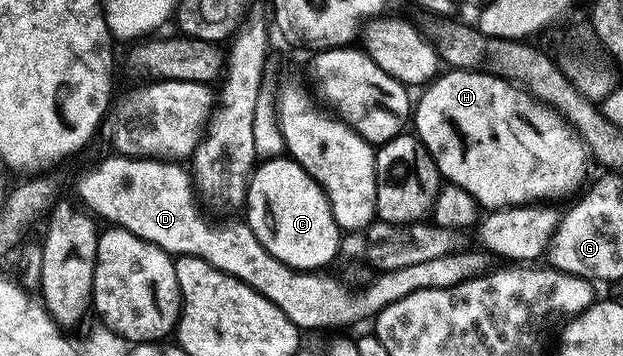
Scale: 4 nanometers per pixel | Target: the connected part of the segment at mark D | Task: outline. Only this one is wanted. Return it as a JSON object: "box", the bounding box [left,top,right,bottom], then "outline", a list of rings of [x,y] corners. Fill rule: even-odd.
{"box":[78,154,492,330],"outline":[[[110,154],[107,160],[102,160],[98,165],[95,166],[91,172],[86,173],[78,182],[78,196],[83,200],[81,203],[85,205],[87,209],[95,217],[101,218],[103,216],[107,221],[105,222],[110,226],[117,226],[128,230],[132,234],[136,234],[140,238],[144,238],[149,244],[154,244],[158,248],[163,248],[165,252],[170,253],[171,257],[177,258],[180,256],[198,256],[201,260],[208,261],[211,266],[216,270],[220,270],[224,274],[228,274],[232,278],[236,278],[240,282],[244,282],[252,290],[256,290],[256,294],[260,294],[264,298],[268,298],[268,302],[275,304],[277,308],[283,312],[283,314],[292,321],[292,323],[299,330],[306,330],[306,328],[338,328],[334,330],[346,330],[349,324],[358,324],[361,320],[369,321],[371,318],[377,316],[380,310],[384,310],[388,306],[392,306],[392,302],[400,302],[400,298],[408,298],[408,294],[412,294],[416,290],[444,290],[445,288],[451,288],[452,286],[460,286],[464,282],[476,279],[477,276],[484,276],[491,271],[492,263],[491,257],[487,255],[485,251],[477,250],[478,252],[462,252],[463,250],[455,250],[444,254],[444,258],[432,258],[432,262],[419,262],[417,266],[400,266],[400,270],[392,270],[391,272],[383,272],[375,275],[374,280],[366,288],[359,288],[357,290],[351,290],[347,285],[343,284],[341,279],[335,278],[334,280],[330,276],[322,276],[326,274],[319,274],[314,270],[299,270],[296,268],[289,268],[284,262],[280,262],[272,254],[268,254],[268,250],[264,250],[264,246],[256,238],[256,234],[252,234],[249,224],[245,222],[239,222],[239,224],[228,224],[224,228],[212,228],[201,216],[196,201],[196,189],[192,183],[192,176],[189,171],[186,172],[181,163],[178,162],[167,162],[164,160],[148,160],[145,158],[135,158],[132,156],[120,156],[117,154]]]}

